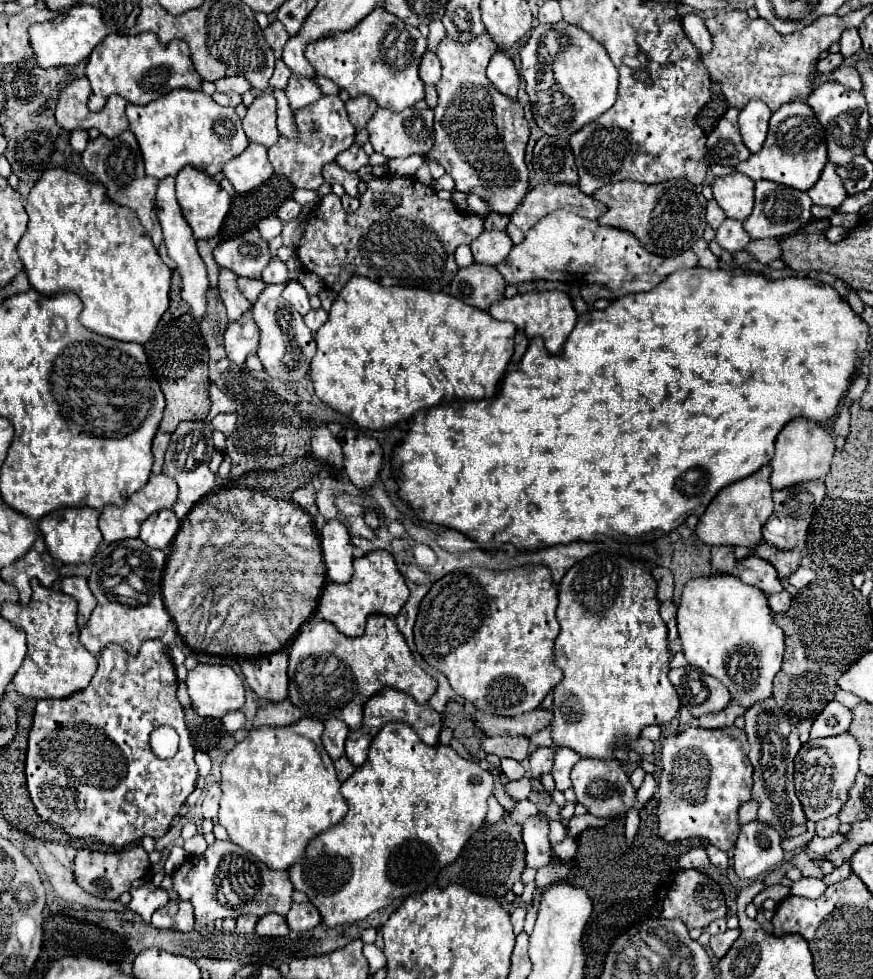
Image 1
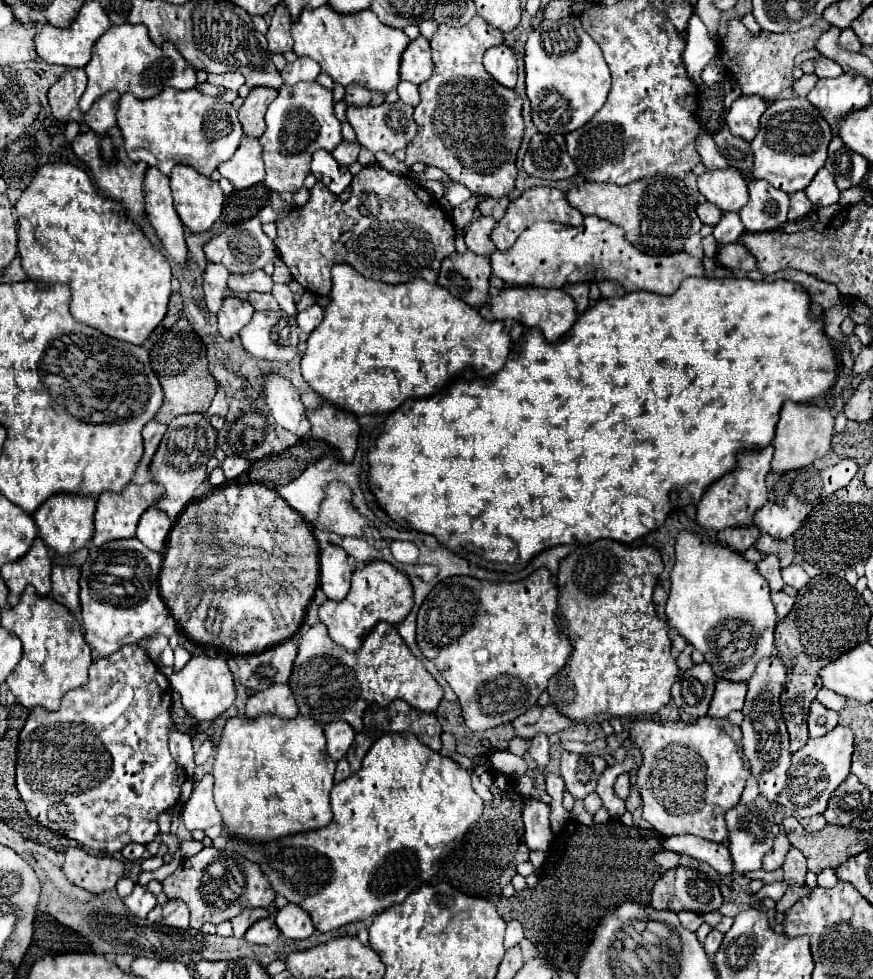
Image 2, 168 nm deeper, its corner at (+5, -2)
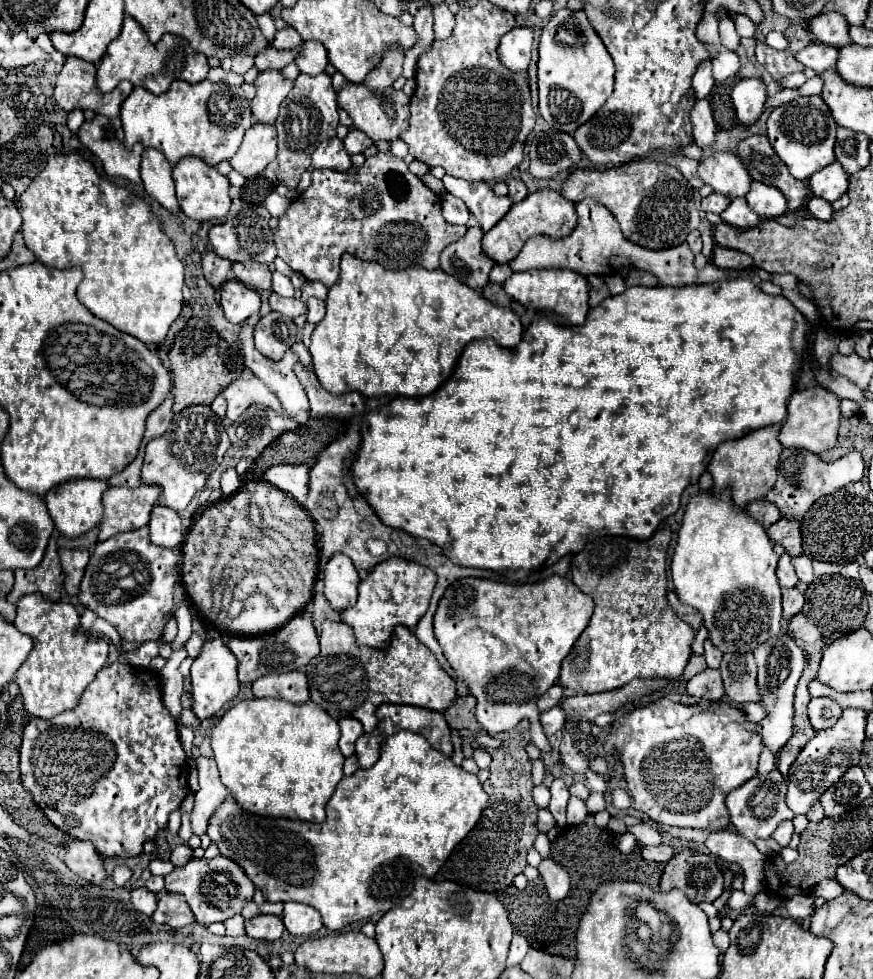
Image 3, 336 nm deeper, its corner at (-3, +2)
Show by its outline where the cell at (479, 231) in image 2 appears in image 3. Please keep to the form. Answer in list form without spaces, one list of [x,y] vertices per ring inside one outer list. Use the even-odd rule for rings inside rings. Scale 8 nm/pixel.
[[[446,174],[442,182],[452,196],[466,202],[468,210],[474,214],[484,232],[496,226],[512,206],[510,196],[496,196],[486,182],[468,182],[450,174]]]

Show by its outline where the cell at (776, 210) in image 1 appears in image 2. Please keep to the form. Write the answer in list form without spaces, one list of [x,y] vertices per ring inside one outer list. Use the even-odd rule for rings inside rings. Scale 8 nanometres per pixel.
[[[750,180],[748,192],[750,202],[738,212],[748,232],[770,232],[788,222],[790,198],[786,192],[774,188],[766,180]]]

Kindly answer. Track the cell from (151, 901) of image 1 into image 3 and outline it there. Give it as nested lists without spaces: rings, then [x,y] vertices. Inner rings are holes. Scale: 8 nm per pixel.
[[[134,888],[130,894],[134,908],[146,916],[152,916],[156,910],[156,896],[146,888]]]

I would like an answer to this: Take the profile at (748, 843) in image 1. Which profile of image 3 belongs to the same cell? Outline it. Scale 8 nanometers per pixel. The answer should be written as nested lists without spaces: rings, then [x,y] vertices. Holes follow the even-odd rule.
[[[772,770],[766,776],[756,774],[746,784],[732,790],[726,796],[726,808],[730,812],[730,822],[734,824],[736,832],[746,836],[750,842],[758,838],[770,838],[780,822],[794,818],[794,812],[786,806],[786,780],[778,770]]]

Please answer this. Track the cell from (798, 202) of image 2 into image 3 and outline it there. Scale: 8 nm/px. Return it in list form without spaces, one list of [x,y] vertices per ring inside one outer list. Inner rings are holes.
[[[766,136],[744,138],[736,148],[736,154],[740,156],[752,180],[758,180],[784,192],[790,212],[796,212],[808,200],[808,186],[804,182],[794,180],[790,172],[786,172],[786,164],[778,160]]]

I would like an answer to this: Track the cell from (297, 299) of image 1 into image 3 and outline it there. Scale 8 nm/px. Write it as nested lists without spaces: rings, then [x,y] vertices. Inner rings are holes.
[[[280,272],[272,274],[272,292],[280,294],[280,296],[294,296],[294,286],[290,282],[290,278],[282,276]]]

